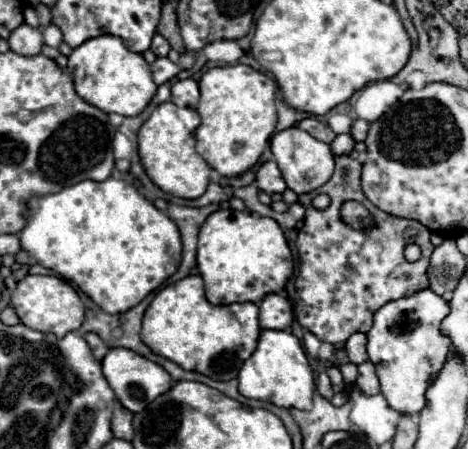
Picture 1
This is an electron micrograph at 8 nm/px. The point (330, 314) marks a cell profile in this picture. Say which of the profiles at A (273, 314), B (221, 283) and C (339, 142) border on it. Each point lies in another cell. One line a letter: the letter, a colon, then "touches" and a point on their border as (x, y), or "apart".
A: touches (293, 311)
B: touches (295, 265)
C: touches (341, 154)

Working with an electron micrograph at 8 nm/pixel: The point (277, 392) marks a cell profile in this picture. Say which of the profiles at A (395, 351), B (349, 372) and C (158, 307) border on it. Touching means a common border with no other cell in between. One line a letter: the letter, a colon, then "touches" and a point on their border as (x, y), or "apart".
A: apart
B: apart
C: touches (251, 354)

